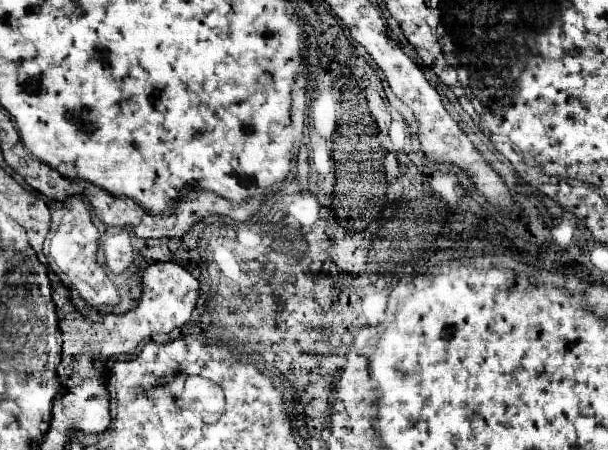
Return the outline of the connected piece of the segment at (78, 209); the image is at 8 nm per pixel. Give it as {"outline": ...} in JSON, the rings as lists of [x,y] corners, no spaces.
{"outline":[[[82,201],[72,203],[72,207],[66,209],[60,227],[56,229],[54,237],[50,239],[50,255],[58,263],[60,271],[70,279],[70,285],[80,293],[80,297],[90,305],[118,305],[120,295],[110,277],[100,269],[100,263],[96,261],[98,251],[98,229],[92,221],[90,211]]]}

